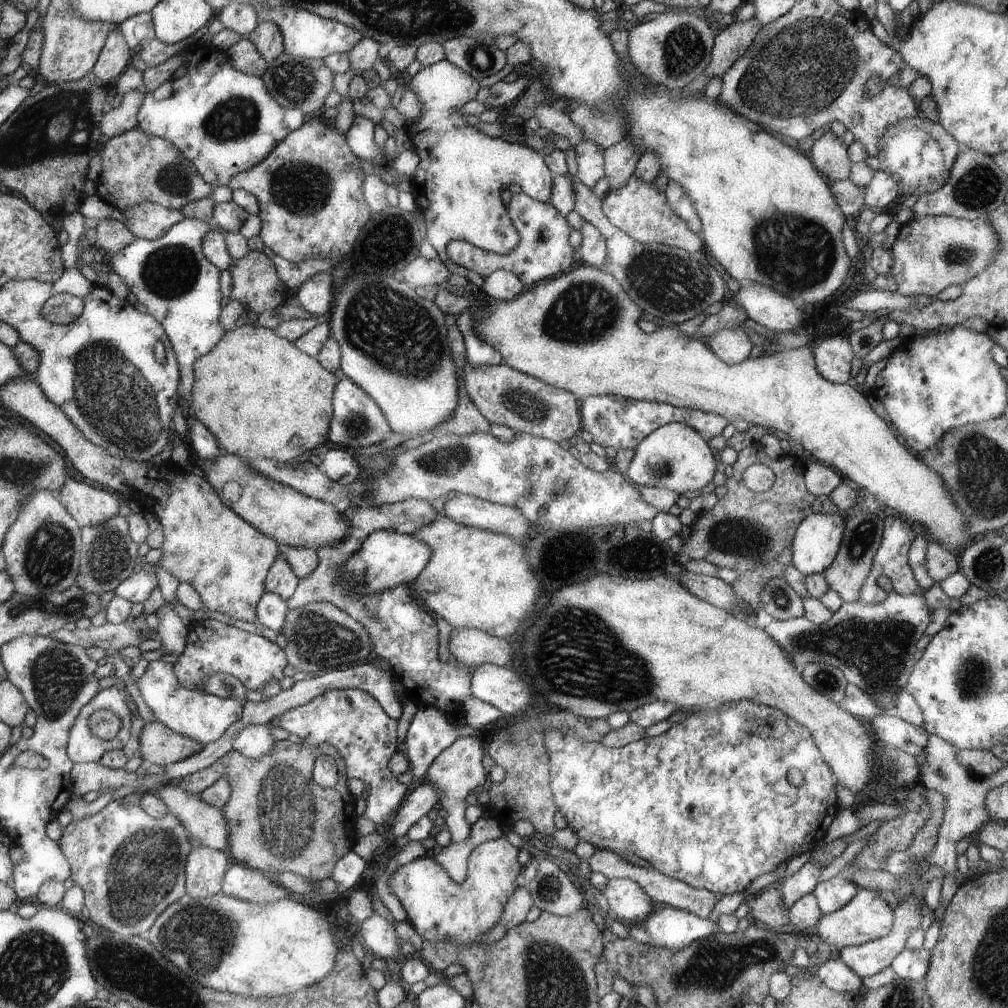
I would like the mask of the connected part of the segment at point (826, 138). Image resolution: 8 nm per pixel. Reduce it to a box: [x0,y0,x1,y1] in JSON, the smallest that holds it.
[809,132,853,181]

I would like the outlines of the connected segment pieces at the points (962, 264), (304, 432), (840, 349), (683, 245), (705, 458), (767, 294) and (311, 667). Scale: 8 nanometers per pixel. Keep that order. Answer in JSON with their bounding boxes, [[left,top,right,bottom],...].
[[890,215,1000,298],[186,326,338,463],[815,336,852,384],[601,174,702,254],[625,422,716,496],[733,283,804,332],[281,602,373,676]]

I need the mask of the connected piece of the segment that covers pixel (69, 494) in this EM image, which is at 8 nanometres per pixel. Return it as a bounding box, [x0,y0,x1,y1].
[58,478,120,526]

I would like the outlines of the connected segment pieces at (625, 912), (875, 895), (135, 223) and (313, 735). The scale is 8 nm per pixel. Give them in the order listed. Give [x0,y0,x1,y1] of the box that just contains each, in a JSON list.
[[601,878,657,925],[812,889,895,949],[121,201,185,240],[278,688,408,827]]

